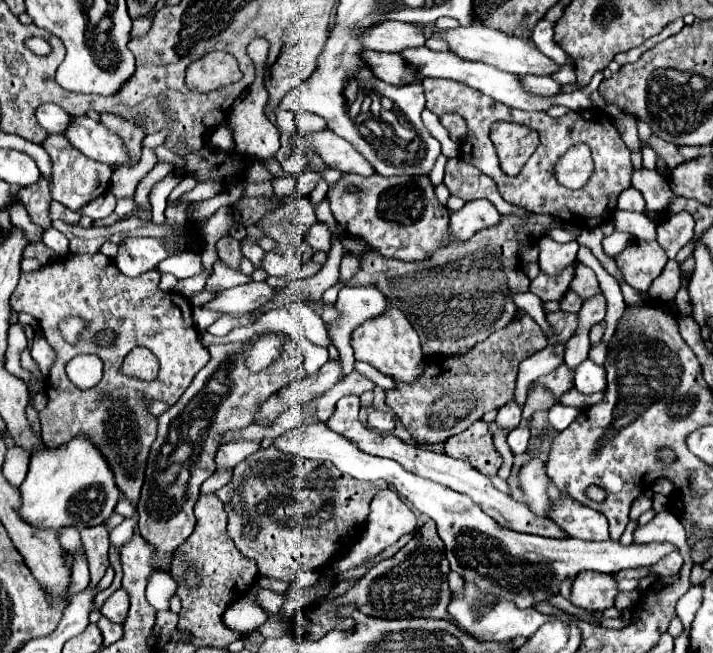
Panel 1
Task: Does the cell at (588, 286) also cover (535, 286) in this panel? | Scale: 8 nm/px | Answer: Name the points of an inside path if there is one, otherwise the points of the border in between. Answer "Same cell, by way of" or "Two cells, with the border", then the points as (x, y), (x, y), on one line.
Two cells, with the border (569, 291), (569, 285), (571, 284), (575, 272), (575, 268), (573, 267), (573, 265)

